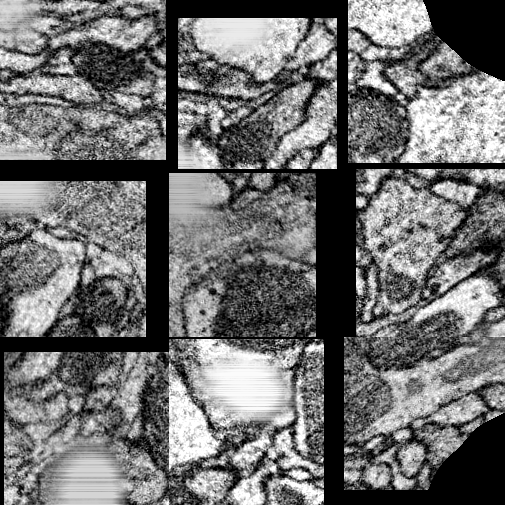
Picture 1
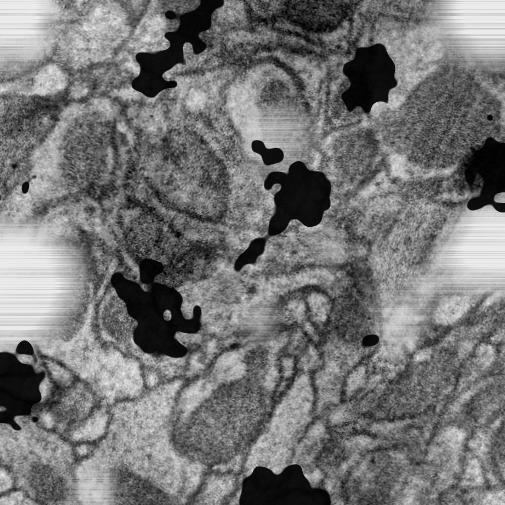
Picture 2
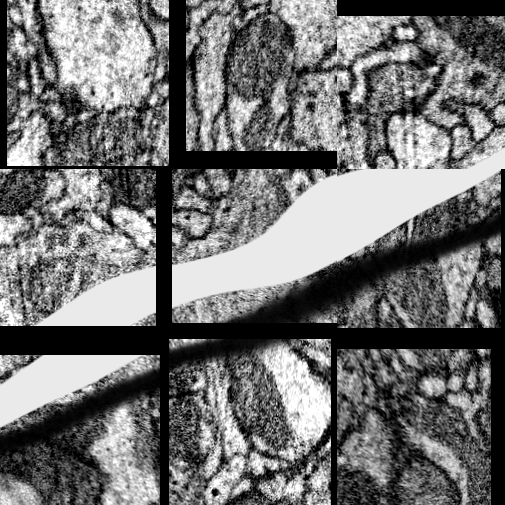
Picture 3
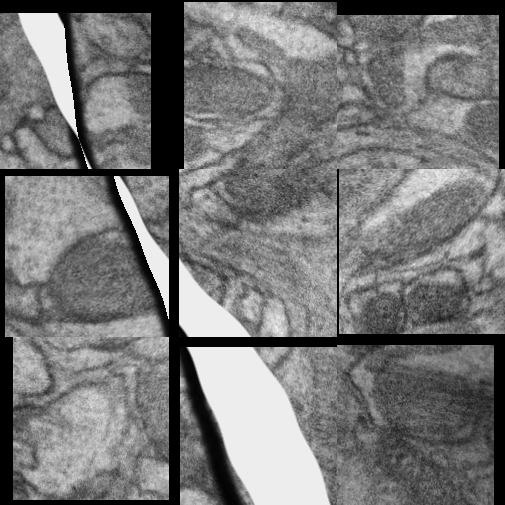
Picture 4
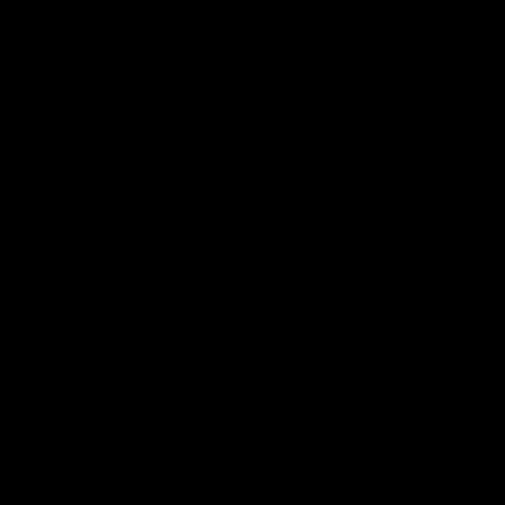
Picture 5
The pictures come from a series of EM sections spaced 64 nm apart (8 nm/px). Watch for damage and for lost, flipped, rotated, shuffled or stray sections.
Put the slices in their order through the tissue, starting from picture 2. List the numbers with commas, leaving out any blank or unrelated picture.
2, 4, 3, 1

